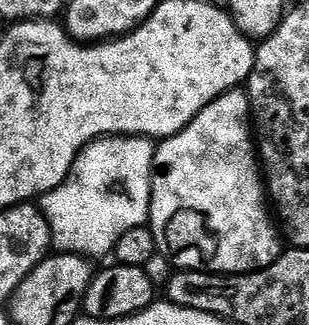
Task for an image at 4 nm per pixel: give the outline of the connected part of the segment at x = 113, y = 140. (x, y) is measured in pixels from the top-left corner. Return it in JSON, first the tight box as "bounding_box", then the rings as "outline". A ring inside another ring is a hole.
{"bounding_box":[40,136,156,258],"outline":[[[104,136],[94,140],[82,150],[70,177],[56,190],[40,198],[40,207],[50,223],[52,244],[59,253],[95,258],[109,257],[116,242],[128,234],[128,230],[143,227],[150,218],[150,199],[154,181],[154,153],[156,144],[144,136]]]}

